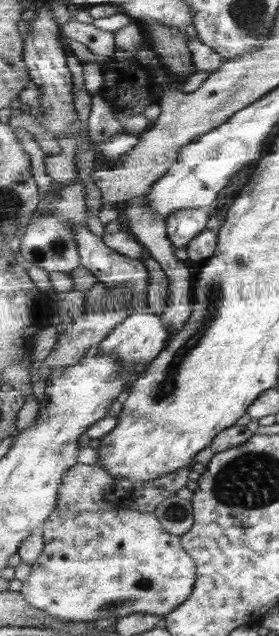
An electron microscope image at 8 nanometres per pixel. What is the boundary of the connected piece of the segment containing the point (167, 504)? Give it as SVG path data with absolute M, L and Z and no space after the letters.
M178 495L165 500L155 512L163 528L175 536L182 537L191 531L195 525L195 510L191 500L185 500Z

